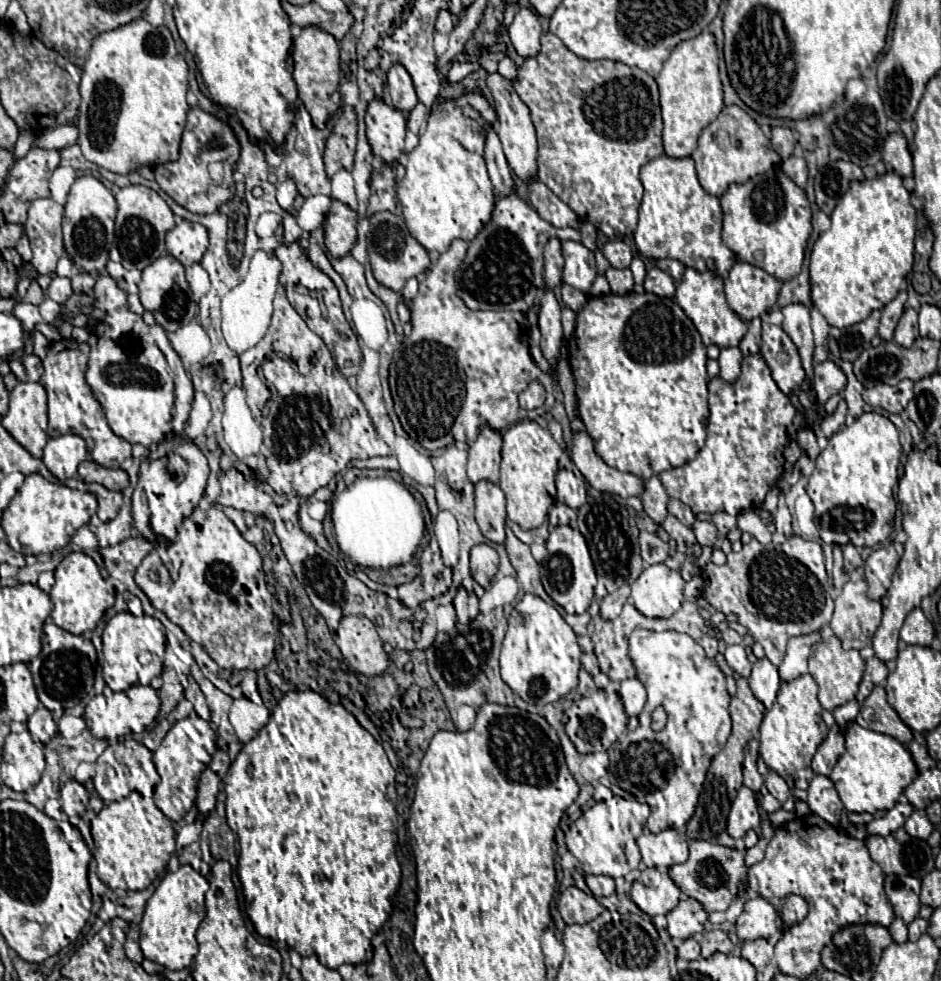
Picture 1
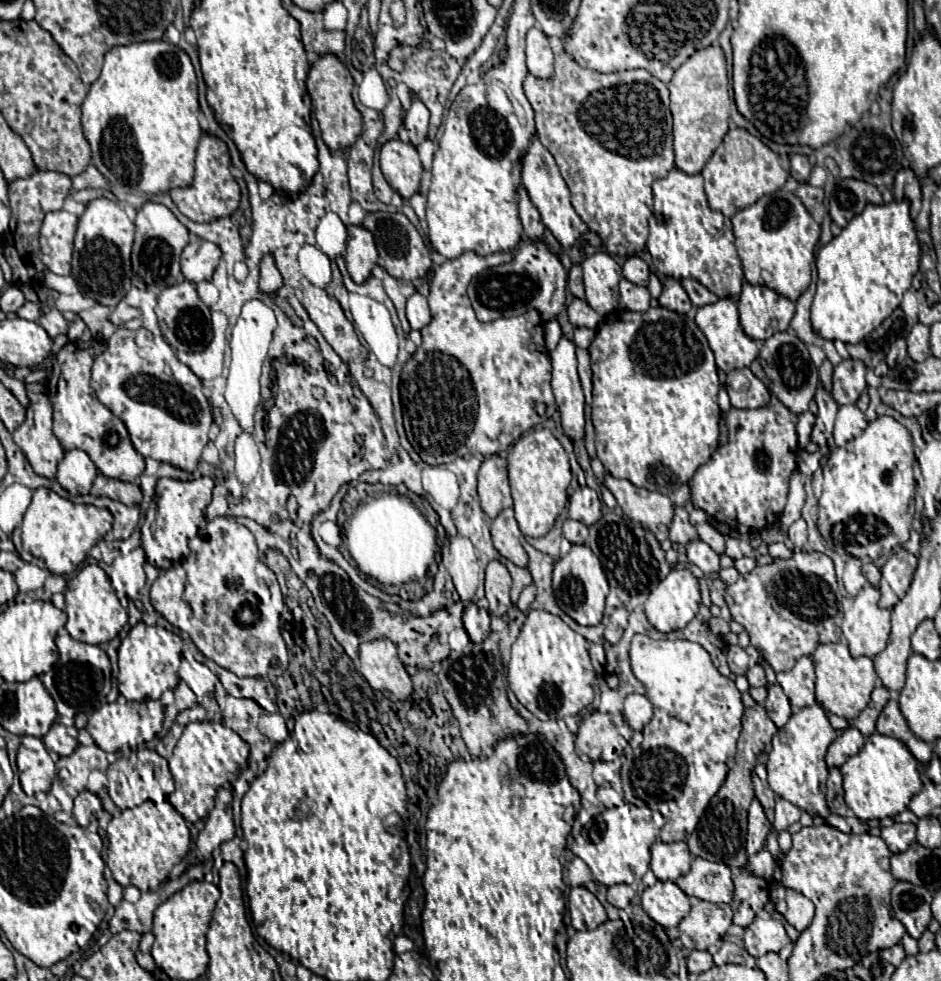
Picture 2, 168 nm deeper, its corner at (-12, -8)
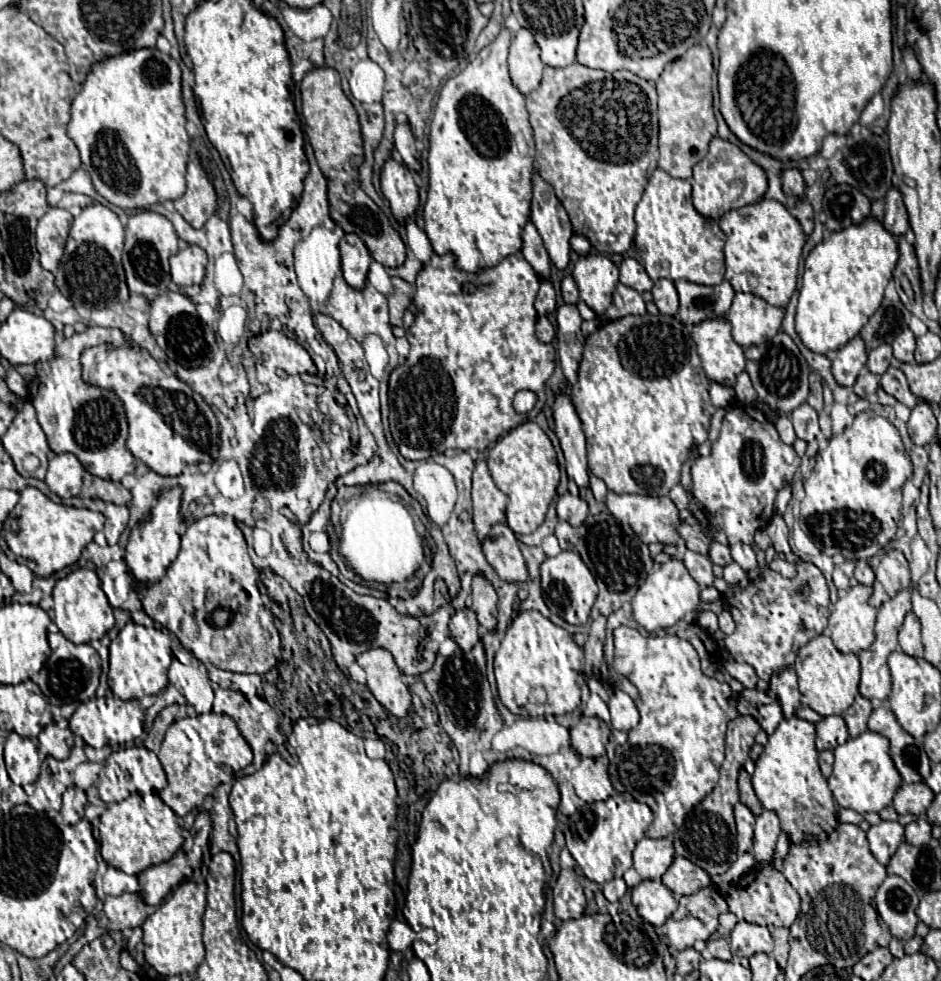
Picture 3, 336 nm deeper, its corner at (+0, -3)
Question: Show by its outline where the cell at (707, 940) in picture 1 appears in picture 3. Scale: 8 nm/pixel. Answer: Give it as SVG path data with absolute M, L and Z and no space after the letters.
M710 939L706 944L706 949L702 951L704 959L722 959L722 961L730 961L732 953L730 953L730 945L726 939Z

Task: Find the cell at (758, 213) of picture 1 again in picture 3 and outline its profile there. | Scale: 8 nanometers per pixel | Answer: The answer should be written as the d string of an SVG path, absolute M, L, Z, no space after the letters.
M762 199L740 209L732 209L720 217L720 229L726 233L724 257L726 275L734 291L754 293L776 307L786 307L798 279L798 263L806 233L802 225L788 213L788 209L774 199Z

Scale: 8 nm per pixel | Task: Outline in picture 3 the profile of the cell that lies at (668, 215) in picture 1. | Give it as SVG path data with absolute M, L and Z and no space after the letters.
M656 169L636 207L636 225L638 227L636 227L636 235L634 235L634 244L638 247L638 255L642 257L644 269L652 281L658 281L664 277L670 281L686 279L686 281L692 281L698 285L720 285L724 281L724 271L726 271L724 253L722 253L726 235L718 227L718 221L708 219L694 209L690 191L692 191L692 185L686 179L674 179L666 171Z

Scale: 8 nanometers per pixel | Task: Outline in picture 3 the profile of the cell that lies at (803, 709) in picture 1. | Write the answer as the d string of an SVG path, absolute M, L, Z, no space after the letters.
M798 715L782 719L776 731L768 737L764 753L756 759L756 771L752 775L752 785L766 809L776 811L782 829L788 833L790 841L802 841L806 833L824 839L838 825L836 809L832 801L832 791L818 767L818 751L814 747L816 725L800 719Z

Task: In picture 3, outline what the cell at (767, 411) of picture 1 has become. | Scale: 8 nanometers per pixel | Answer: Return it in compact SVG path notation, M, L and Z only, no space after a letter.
M734 405L726 411L720 437L712 445L710 453L704 457L698 457L692 465L692 495L694 499L706 509L708 521L718 527L716 539L722 545L732 543L752 543L756 529L764 529L774 515L774 501L778 489L786 483L786 461L782 457L784 443L778 437L778 431L774 425L768 423L766 415L752 407L752 405Z

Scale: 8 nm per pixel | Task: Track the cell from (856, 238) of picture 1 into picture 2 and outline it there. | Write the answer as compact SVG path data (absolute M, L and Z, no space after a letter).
M892 202L884 206L868 204L860 216L854 216L846 228L842 228L840 236L832 238L826 246L820 248L816 258L818 282L816 296L810 308L812 328L818 336L826 340L840 340L844 344L856 344L864 340L876 326L880 326L894 308L900 306L904 292L912 286L912 278L918 272L920 262L920 244L916 236L914 222L910 218L910 204Z

